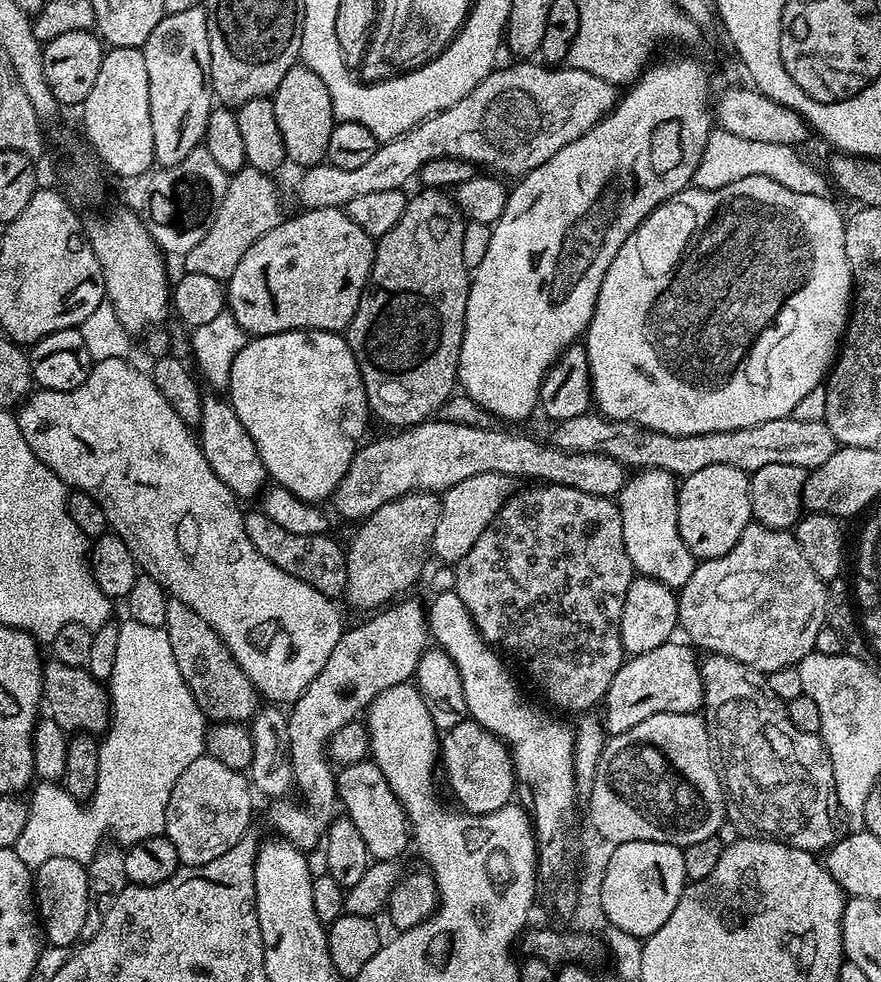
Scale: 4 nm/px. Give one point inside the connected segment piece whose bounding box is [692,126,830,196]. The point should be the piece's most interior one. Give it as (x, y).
(727, 157)

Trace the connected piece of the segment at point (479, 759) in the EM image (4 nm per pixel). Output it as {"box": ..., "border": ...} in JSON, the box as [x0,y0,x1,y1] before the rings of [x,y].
{"box":[438,720,516,816],"border":[[[463,720],[443,733],[438,760],[442,765],[442,780],[444,776],[453,798],[463,811],[481,816],[513,803],[516,775],[508,745],[493,732],[487,732],[476,720]]]}

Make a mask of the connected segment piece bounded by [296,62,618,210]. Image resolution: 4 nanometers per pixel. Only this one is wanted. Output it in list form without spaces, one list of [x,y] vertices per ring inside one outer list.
[[[512,62],[509,68],[503,66],[497,67],[482,82],[478,82],[478,86],[474,86],[474,90],[470,90],[470,94],[466,94],[466,98],[462,98],[462,102],[454,102],[454,106],[450,106],[446,110],[442,110],[438,114],[434,114],[430,118],[426,118],[418,126],[414,126],[409,132],[403,132],[398,138],[381,143],[375,150],[372,157],[362,166],[358,166],[358,170],[342,170],[338,166],[330,163],[316,164],[313,168],[305,168],[299,174],[300,181],[296,184],[296,200],[300,203],[301,209],[309,208],[344,208],[350,202],[354,202],[354,198],[359,198],[361,194],[375,194],[381,190],[401,190],[405,187],[404,183],[408,179],[416,178],[422,166],[426,162],[431,162],[436,158],[446,158],[447,156],[456,157],[465,160],[481,169],[487,170],[492,174],[499,174],[501,177],[516,176],[515,178],[523,178],[528,172],[533,172],[538,166],[542,166],[554,154],[558,154],[558,150],[562,150],[562,146],[566,146],[570,142],[574,142],[580,136],[584,136],[588,131],[604,119],[613,108],[616,107],[618,99],[617,85],[606,82],[602,78],[594,78],[594,74],[586,74],[586,70],[578,70],[571,66],[545,66],[540,62]]]

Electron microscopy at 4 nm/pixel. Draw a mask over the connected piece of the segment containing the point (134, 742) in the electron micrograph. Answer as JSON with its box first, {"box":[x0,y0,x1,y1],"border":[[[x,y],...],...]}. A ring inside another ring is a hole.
{"box":[14,618,206,870],"border":[[[131,618],[125,619],[125,621],[120,624],[118,630],[118,650],[114,657],[114,674],[110,681],[108,731],[103,733],[102,739],[99,741],[98,786],[94,790],[92,797],[84,803],[75,800],[65,788],[56,782],[40,782],[31,789],[31,792],[33,791],[32,800],[27,801],[28,817],[26,818],[26,826],[22,829],[22,834],[18,834],[18,842],[14,846],[18,858],[22,858],[22,862],[29,870],[42,866],[42,862],[46,862],[46,858],[74,858],[80,864],[87,865],[88,861],[95,858],[96,851],[99,850],[101,844],[105,843],[107,836],[104,835],[107,832],[112,835],[109,837],[121,846],[137,844],[146,838],[163,836],[164,823],[166,822],[166,802],[170,802],[170,790],[174,790],[174,782],[178,782],[178,774],[182,774],[182,770],[186,770],[186,766],[190,766],[190,762],[194,762],[194,758],[205,755],[206,717],[204,711],[198,706],[194,694],[190,694],[190,686],[186,686],[182,674],[178,671],[178,662],[174,662],[174,650],[170,650],[170,638],[164,633],[163,628],[158,626],[145,626],[142,622]]]}

